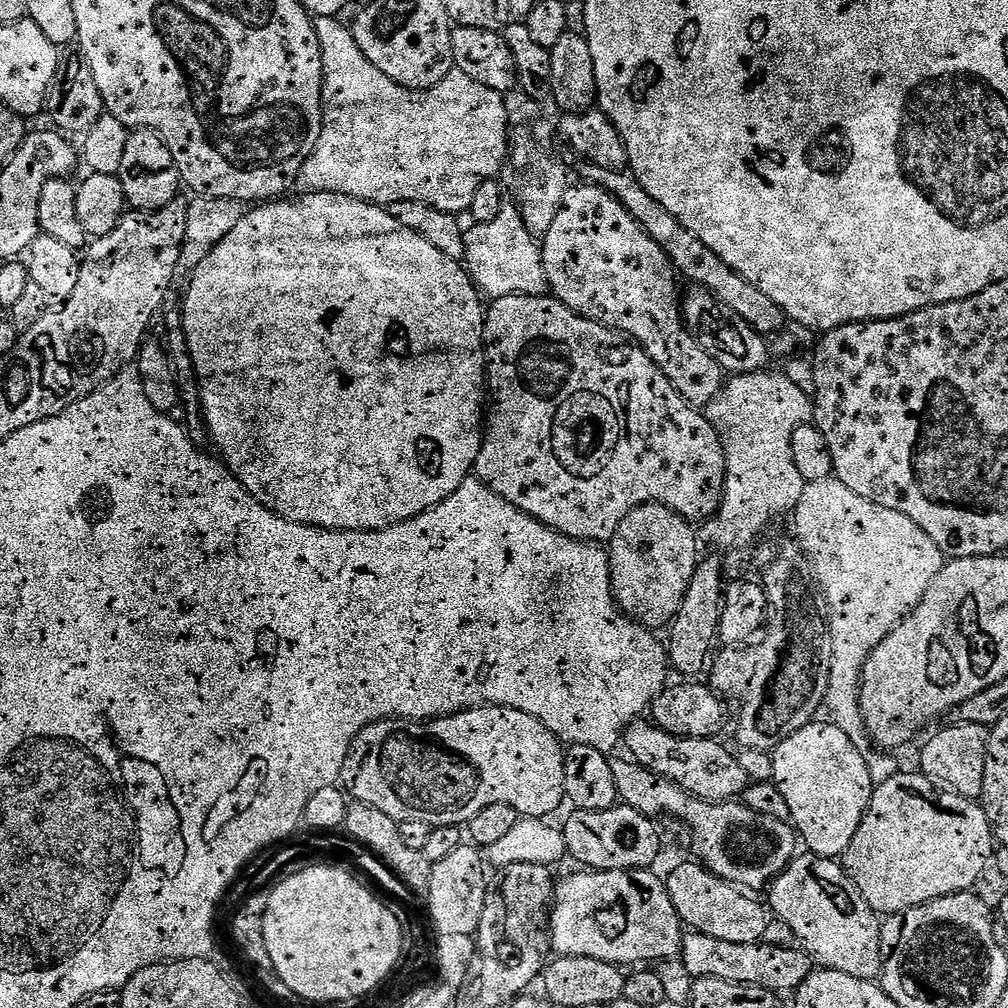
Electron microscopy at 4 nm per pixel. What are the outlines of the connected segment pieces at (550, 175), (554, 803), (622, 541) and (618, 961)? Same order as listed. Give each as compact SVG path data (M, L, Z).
M513 90L504 97L506 114L511 125L508 142L510 145L510 164L516 168L524 168L524 189L520 192L518 207L524 226L530 234L542 238L546 230L550 230L550 222L554 222L554 214L558 214L562 198L570 187L568 172L532 137L532 132L524 128L536 116L537 101L531 100L525 92Z
M496 707L496 760L488 760L488 752L476 752L476 761L472 764L480 768L482 774L482 784L478 794L478 799L472 804L480 804L480 812L489 810L504 809L511 810L520 818L548 818L551 812L556 812L560 808L560 803L565 803L564 795L564 754L565 745L538 718L530 714L522 714L522 710L513 708Z
M643 504L622 518L607 554L612 597L625 616L653 630L671 625L682 598L686 598L686 586L690 586L690 578L696 573L698 532L692 528L695 527L689 521L661 504Z
M576 871L580 872L566 877L561 884L559 881L554 888L550 913L550 948L556 956L598 958L598 962L610 962L617 966L648 966L681 955L681 944L686 936L682 931L680 915L674 910L674 902L670 902L667 883L661 877L659 880L655 871Z

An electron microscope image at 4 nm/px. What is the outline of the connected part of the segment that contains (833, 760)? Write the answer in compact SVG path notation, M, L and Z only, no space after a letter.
M823 723L806 725L775 748L771 783L785 798L788 815L803 847L805 844L813 856L840 858L854 842L854 834L858 834L874 785L866 759L858 754L854 742L838 726Z

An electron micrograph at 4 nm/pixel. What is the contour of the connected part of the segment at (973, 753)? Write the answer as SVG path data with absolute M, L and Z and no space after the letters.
M957 722L934 733L920 752L919 771L940 787L949 788L967 800L979 801L984 795L989 731L987 724Z

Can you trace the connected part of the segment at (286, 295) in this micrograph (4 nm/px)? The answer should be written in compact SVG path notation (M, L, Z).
M308 192L308 193L307 193L307 194L303 194L303 195L304 195L304 196L300 196L300 197L298 197L298 198L297 198L297 200L288 200L288 199L289 199L289 198L280 198L280 199L277 199L277 200L276 200L276 201L275 201L275 202L264 202L264 203L261 203L261 204L260 204L260 205L259 205L259 206L256 206L256 207L253 207L253 208L252 208L252 209L251 209L251 210L248 210L248 211L245 211L245 213L244 213L244 215L243 215L243 216L241 216L241 218L240 218L240 221L239 221L239 222L238 222L238 226L234 226L234 230L230 230L230 234L226 234L226 238L225 238L225 239L224 239L224 240L223 240L223 242L221 242L221 244L218 244L218 245L216 245L216 247L215 247L215 248L213 248L213 249L212 249L212 251L211 251L211 252L209 252L209 254L208 254L208 257L206 257L206 259L205 259L205 260L203 260L203 261L202 261L202 263L201 263L201 264L199 264L199 265L198 265L198 267L196 267L196 270L195 270L195 272L193 272L193 273L191 273L191 276L190 276L190 279L189 279L189 280L192 280L192 281L190 281L190 282L189 282L189 284L188 284L188 293L186 293L186 294L185 294L185 296L184 296L184 308L183 308L183 307L182 307L182 327L183 327L183 330L184 330L184 333L185 333L185 334L186 334L186 338L187 338L187 339L188 339L188 353L189 353L189 354L191 354L191 356L192 356L192 366L193 366L193 368L195 368L195 370L196 370L196 378L197 378L197 381L198 381L198 387L199 387L199 389L200 389L200 406L201 406L201 409L202 409L202 415L203 415L203 418L204 418L204 423L205 423L205 425L206 425L206 432L207 432L207 435L208 435L208 436L209 436L209 437L210 437L210 440L211 440L211 436L212 436L212 440L213 440L213 442L214 442L214 443L216 443L216 444L217 444L217 446L218 446L218 447L220 447L220 448L221 448L221 450L222 450L222 451L224 451L224 456L223 456L223 455L222 455L222 460L223 460L223 463L225 463L225 464L227 464L227 465L228 465L228 467L229 467L229 468L231 468L231 469L232 469L232 473L234 473L234 475L236 475L236 479L237 479L237 480L239 480L239 481L240 481L240 484L241 484L241 485L242 485L242 486L243 486L243 488L244 488L244 489L246 489L246 491L247 491L247 492L249 492L249 493L250 493L250 495L251 495L251 496L255 496L255 498L256 498L256 500L257 500L257 502L259 502L259 504L261 504L261 505L262 505L262 506L266 506L266 507L267 507L267 508L268 508L268 509L269 509L269 510L270 510L270 511L271 511L271 512L273 512L273 513L274 513L274 514L278 514L278 515L279 515L279 516L281 516L281 517L282 517L282 518L286 518L286 519L287 519L287 520L289 520L289 521L290 521L290 522L298 522L298 523L299 523L299 524L309 524L309 525L310 525L310 526L314 526L314 527L315 527L315 528L329 528L329 529L330 529L330 530L334 530L334 531L335 531L335 532L377 532L377 531L378 531L378 530L382 530L382 529L383 529L383 528L389 528L389 527L390 527L390 526L394 526L394 525L395 525L395 524L401 524L401 523L402 523L402 522L406 522L406 521L407 521L407 520L413 520L413 518L415 518L415 516L417 516L417 515L418 515L418 514L422 514L422 513L423 513L423 512L429 512L429 510L430 510L430 509L432 509L432 508L433 508L433 507L434 507L434 506L438 506L438 505L439 505L439 504L441 504L441 502L443 502L443 501L444 501L444 500L445 500L445 499L446 499L446 498L450 498L450 494L454 494L454 490L458 490L458 486L462 486L462 482L463 482L463 481L464 481L464 480L466 480L466 479L469 479L469 477L471 477L471 476L472 476L472 475L473 475L473 472L474 472L474 469L475 469L475 467L476 467L476 459L477 459L477 458L478 458L478 454L479 454L479 453L480 453L480 447L481 447L481 446L482 446L482 442L483 442L483 441L484 441L484 429L483 429L483 427L482 427L482 425L483 425L483 423L484 423L484 414L485 414L485 411L486 411L486 377L485 377L485 374L484 374L484 313L485 313L485 311L486 311L486 308L485 308L485 305L484 305L484 304L483 304L483 303L482 303L482 304L481 304L481 305L480 305L480 300L481 300L481 301L482 301L482 296L481 296L481 293L480 293L480 292L479 292L479 291L478 291L478 289L477 289L477 287L476 287L476 285L475 285L475 284L473 284L473 283L472 283L472 279L471 279L471 278L470 278L470 277L468 277L468 270L467 270L467 268L465 268L465 267L464 267L464 265L463 265L463 263L461 263L461 261L459 261L459 260L455 260L455 259L454 259L454 258L448 258L448 257L447 257L447 256L446 256L446 254L442 254L442 252L441 252L441 251L440 251L440 250L438 250L438 248L437 248L437 247L435 247L435 246L432 246L432 245L431 245L431 244L430 244L430 242L426 242L426 240L425 240L425 239L424 239L424 238L422 238L422 236L421 236L421 234L418 234L418 233L415 233L415 232L414 232L414 230L410 230L410 228L409 228L409 227L407 227L407 226L402 226L402 224L401 224L401 222L398 222L398 221L395 221L395 220L394 220L394 218L392 218L392 217L391 217L391 216L390 216L390 214L389 214L389 213L388 213L388 212L387 212L387 210L385 210L385 209L384 209L384 208L383 208L383 207L381 207L381 205L379 205L379 204L365 204L365 203L364 203L364 201L362 201L362 200L355 200L355 199L354 199L354 198L350 198L350 197L349 197L349 196L343 196L343 195L342 195L342 194L334 194L334 193L333 193L333 192Z

